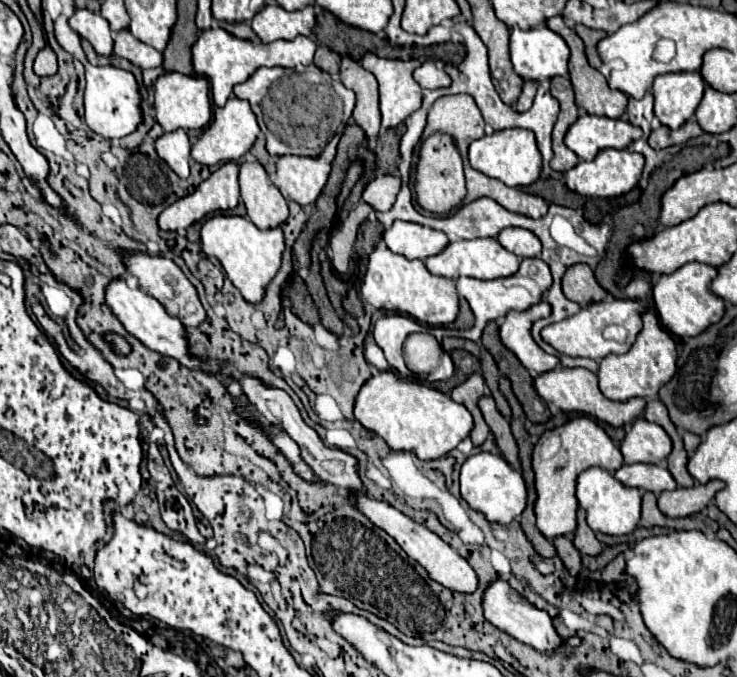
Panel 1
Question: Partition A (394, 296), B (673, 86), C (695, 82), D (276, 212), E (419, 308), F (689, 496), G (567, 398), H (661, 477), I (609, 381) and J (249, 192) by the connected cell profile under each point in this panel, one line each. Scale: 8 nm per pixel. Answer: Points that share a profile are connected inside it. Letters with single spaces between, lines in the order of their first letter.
A E
B C
D J
F
G
H
I

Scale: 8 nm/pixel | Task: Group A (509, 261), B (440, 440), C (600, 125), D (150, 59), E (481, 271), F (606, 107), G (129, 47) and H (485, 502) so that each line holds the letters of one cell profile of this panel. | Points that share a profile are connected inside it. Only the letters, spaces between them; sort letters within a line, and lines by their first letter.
A E
B
C
D G
F
H

